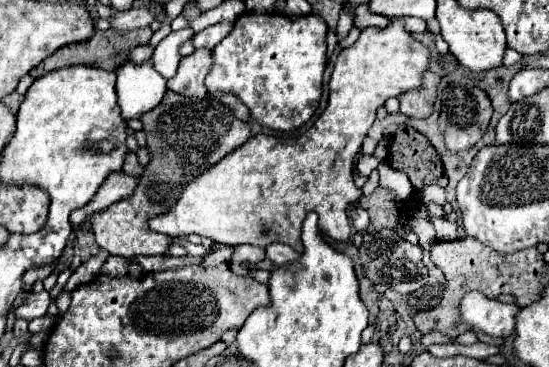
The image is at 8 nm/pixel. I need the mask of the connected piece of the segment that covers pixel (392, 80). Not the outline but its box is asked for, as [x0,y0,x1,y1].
[150,20,430,252]

